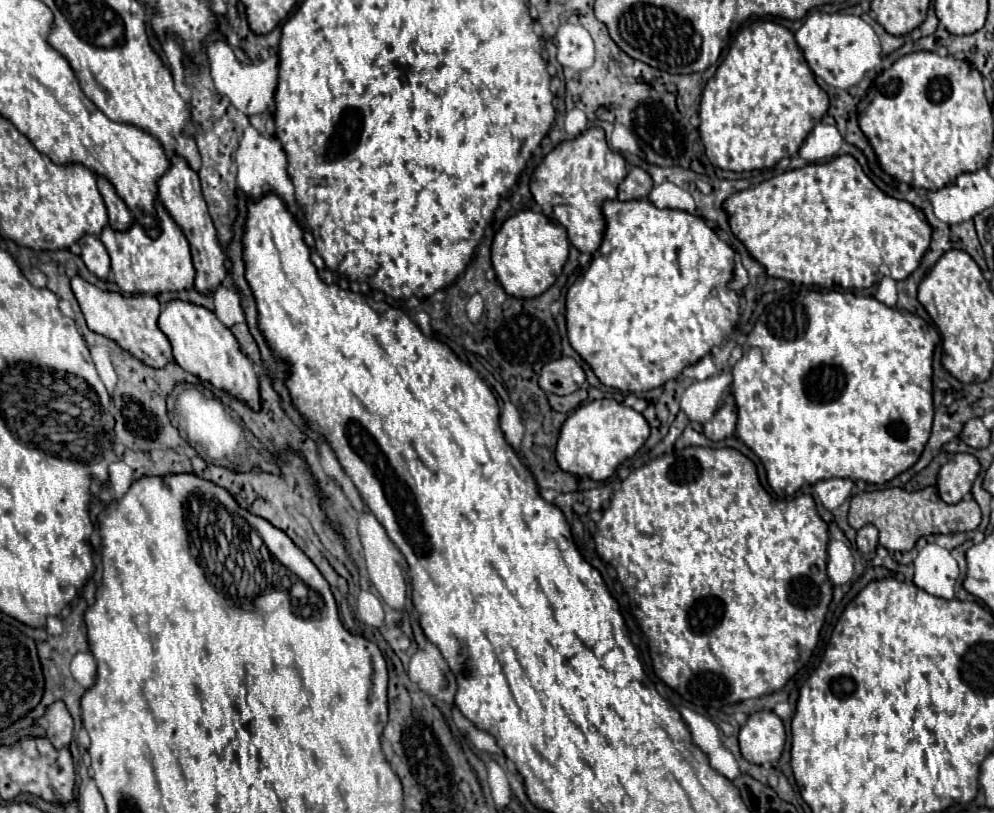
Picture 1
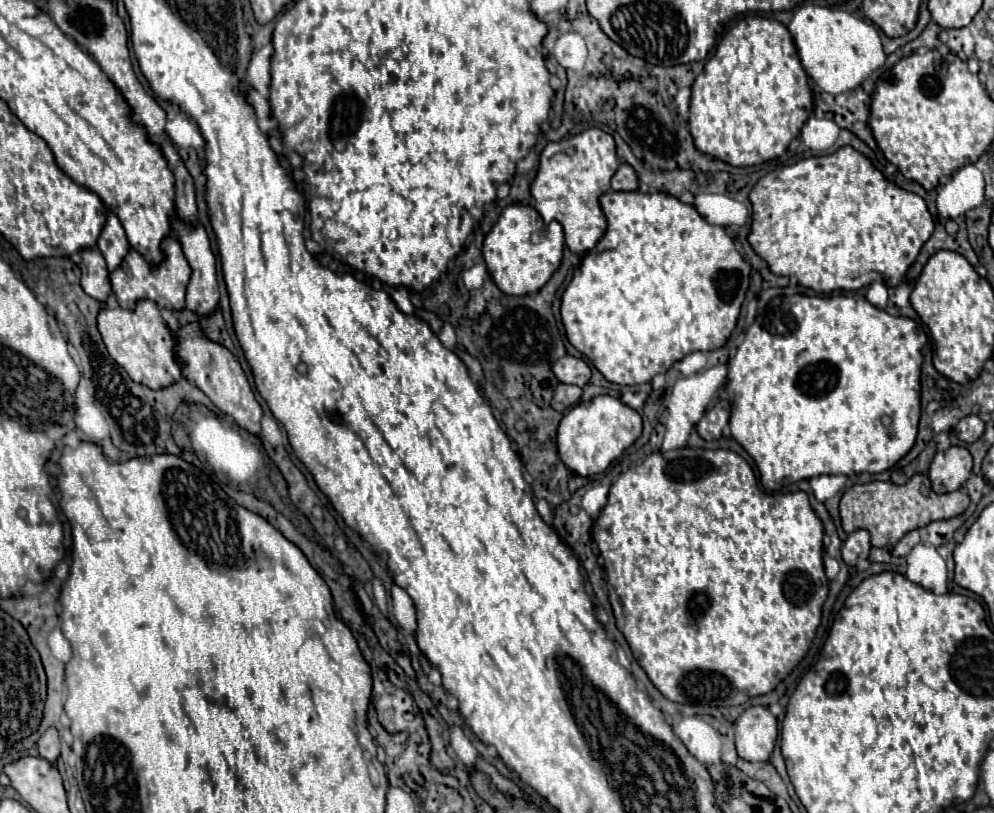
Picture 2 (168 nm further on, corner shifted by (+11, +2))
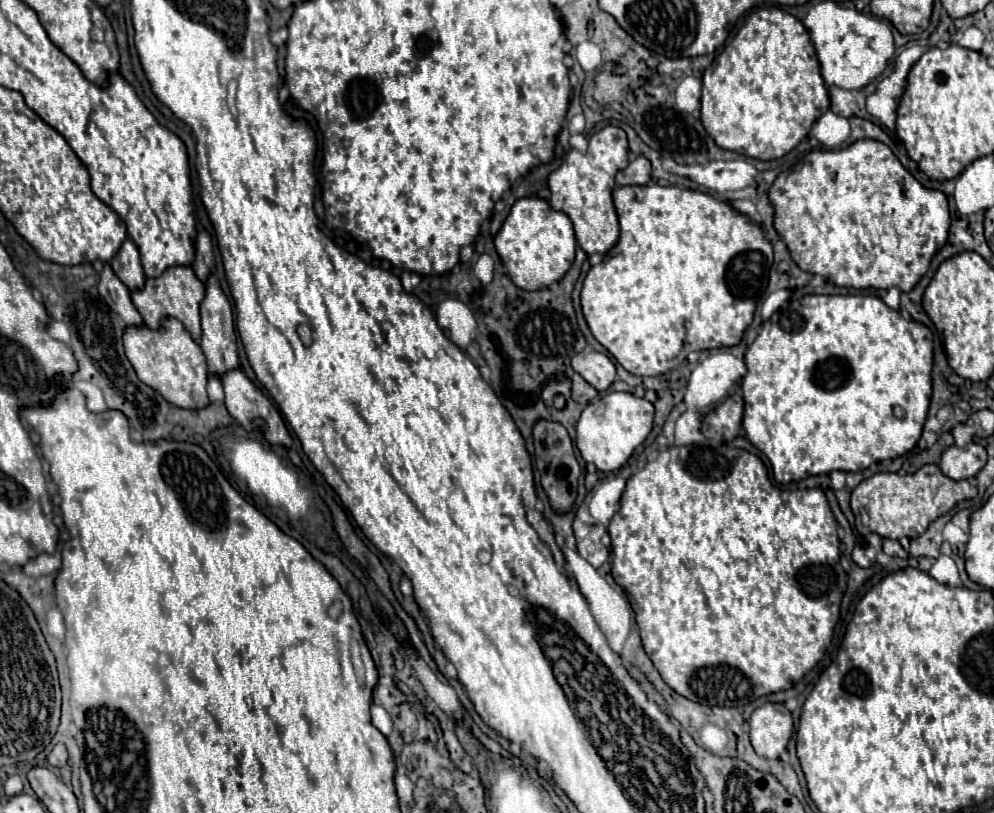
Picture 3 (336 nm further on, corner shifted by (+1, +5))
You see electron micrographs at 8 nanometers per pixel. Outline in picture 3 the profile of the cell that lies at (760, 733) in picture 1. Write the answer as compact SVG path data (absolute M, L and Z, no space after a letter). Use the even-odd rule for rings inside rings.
M766 703L750 717L750 741L760 757L778 759L786 751L792 731L792 713L782 703Z

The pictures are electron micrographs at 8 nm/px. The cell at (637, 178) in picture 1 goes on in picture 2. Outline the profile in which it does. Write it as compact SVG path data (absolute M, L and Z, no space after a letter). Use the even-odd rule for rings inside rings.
M620 164L618 172L612 178L612 190L638 190L638 176L630 164Z

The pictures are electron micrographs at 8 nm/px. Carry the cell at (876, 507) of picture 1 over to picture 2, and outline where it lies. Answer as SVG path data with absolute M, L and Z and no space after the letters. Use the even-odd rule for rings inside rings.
M916 474L904 486L876 480L876 482L848 488L840 500L840 518L844 532L866 528L870 532L870 540L874 548L890 548L890 546L896 546L900 538L914 528L926 526L932 520L948 520L964 514L968 504L970 504L970 498L966 492L956 490L950 494L934 494L930 490L928 476Z

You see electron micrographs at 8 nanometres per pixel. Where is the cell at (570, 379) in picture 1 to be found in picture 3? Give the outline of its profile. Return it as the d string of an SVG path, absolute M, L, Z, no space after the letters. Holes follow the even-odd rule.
M576 353L572 357L572 369L580 373L598 391L606 391L616 381L616 365L604 353Z

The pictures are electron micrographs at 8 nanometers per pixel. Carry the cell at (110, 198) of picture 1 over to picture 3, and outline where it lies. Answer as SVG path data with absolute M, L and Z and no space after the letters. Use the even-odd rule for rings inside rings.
M126 239L126 243L120 247L118 255L112 259L110 263L112 271L116 273L116 277L130 289L130 291L138 291L142 289L146 277L140 265L140 253L136 249L136 245Z

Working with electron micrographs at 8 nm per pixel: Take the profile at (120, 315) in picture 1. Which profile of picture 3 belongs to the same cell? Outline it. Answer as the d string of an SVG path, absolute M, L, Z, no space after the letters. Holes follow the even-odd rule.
M166 319L158 331L142 327L128 327L124 335L126 357L130 359L136 375L154 391L158 391L168 403L182 409L204 409L210 405L206 395L206 359L200 349L182 327L178 319Z

